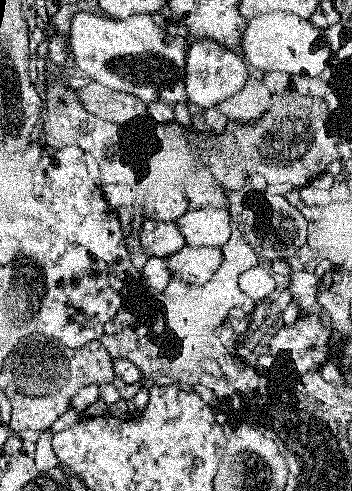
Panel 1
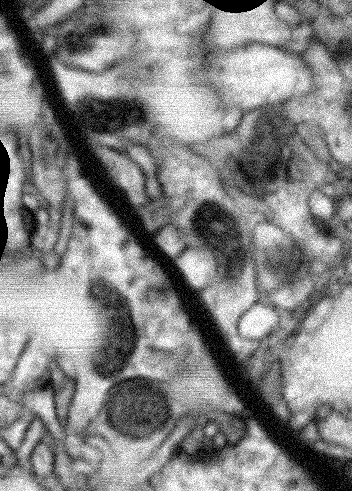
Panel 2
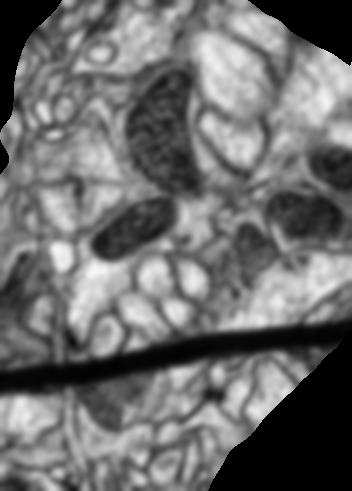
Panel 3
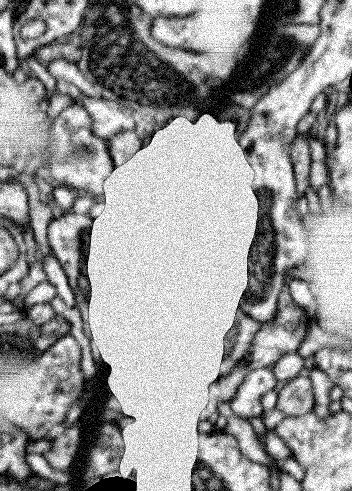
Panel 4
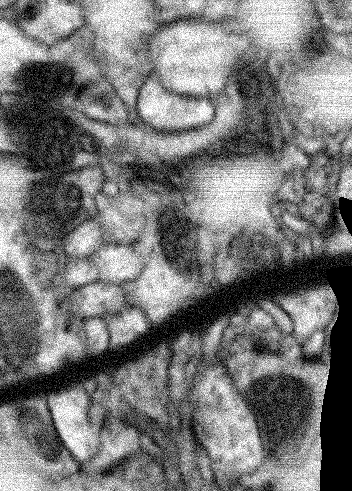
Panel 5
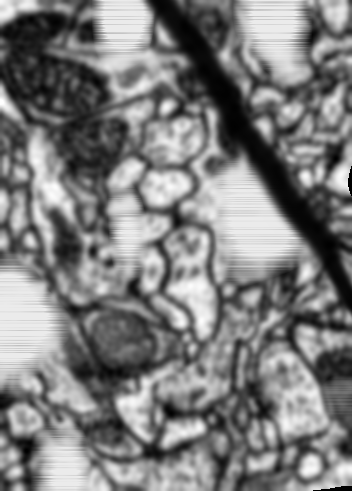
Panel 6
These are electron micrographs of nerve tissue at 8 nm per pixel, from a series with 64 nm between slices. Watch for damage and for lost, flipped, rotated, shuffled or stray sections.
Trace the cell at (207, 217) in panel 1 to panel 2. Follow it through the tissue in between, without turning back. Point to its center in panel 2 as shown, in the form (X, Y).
(193, 271)

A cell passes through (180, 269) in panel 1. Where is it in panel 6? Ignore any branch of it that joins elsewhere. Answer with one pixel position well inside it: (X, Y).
(148, 229)

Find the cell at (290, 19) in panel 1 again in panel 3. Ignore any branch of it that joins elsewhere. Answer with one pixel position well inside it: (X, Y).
(232, 78)

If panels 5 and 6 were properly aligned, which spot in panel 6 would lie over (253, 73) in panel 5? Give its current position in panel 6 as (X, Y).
(216, 26)

